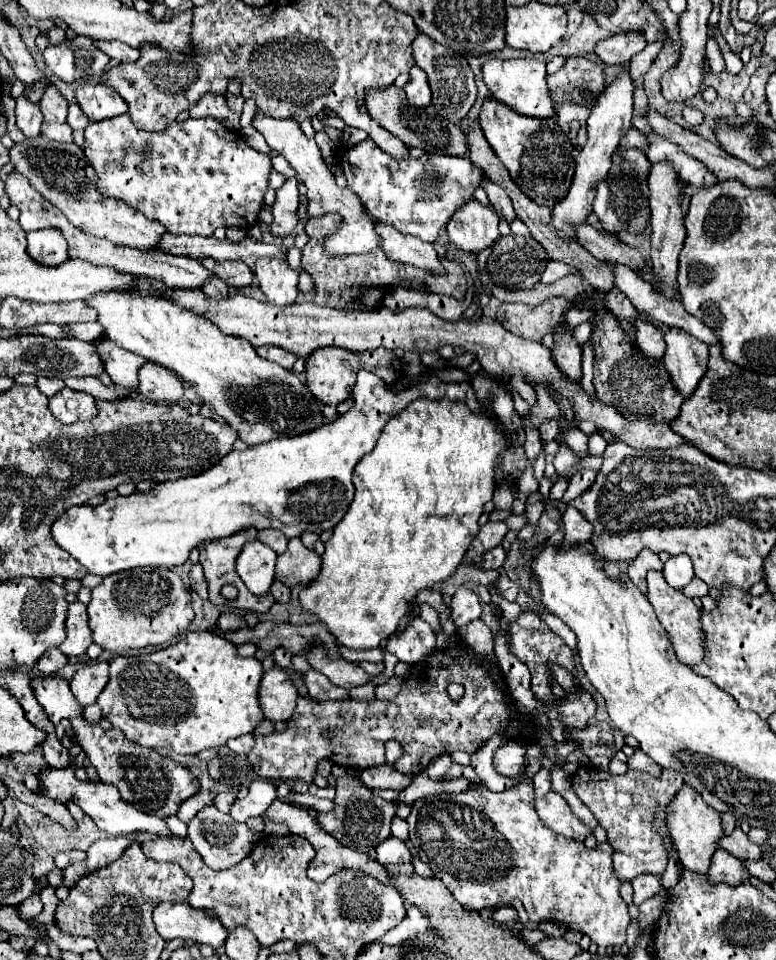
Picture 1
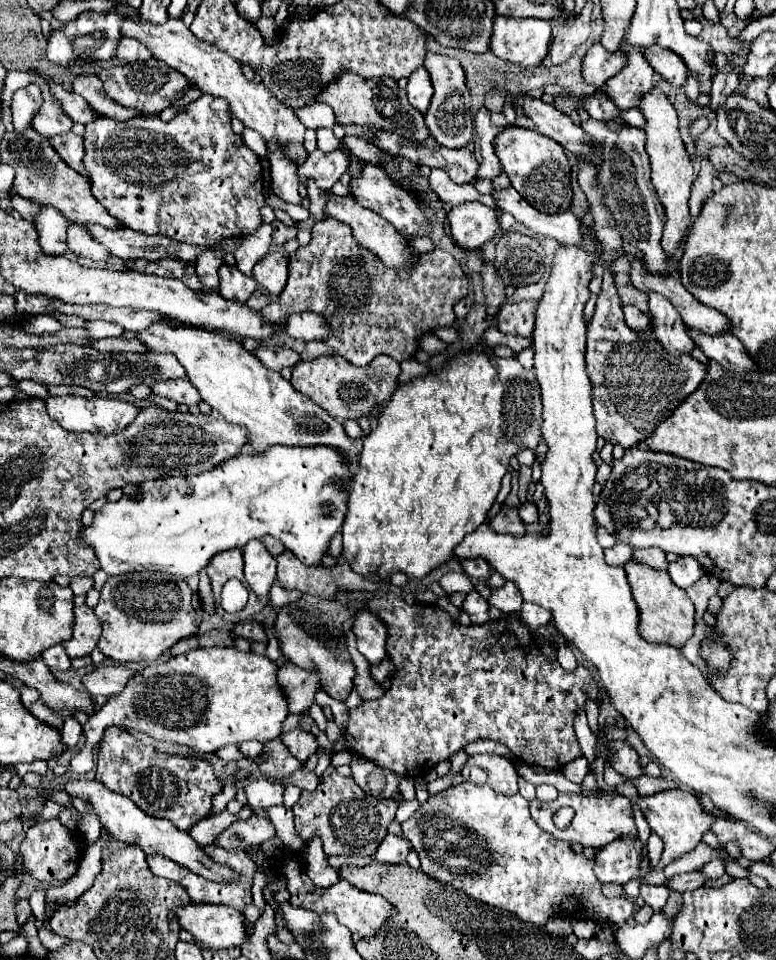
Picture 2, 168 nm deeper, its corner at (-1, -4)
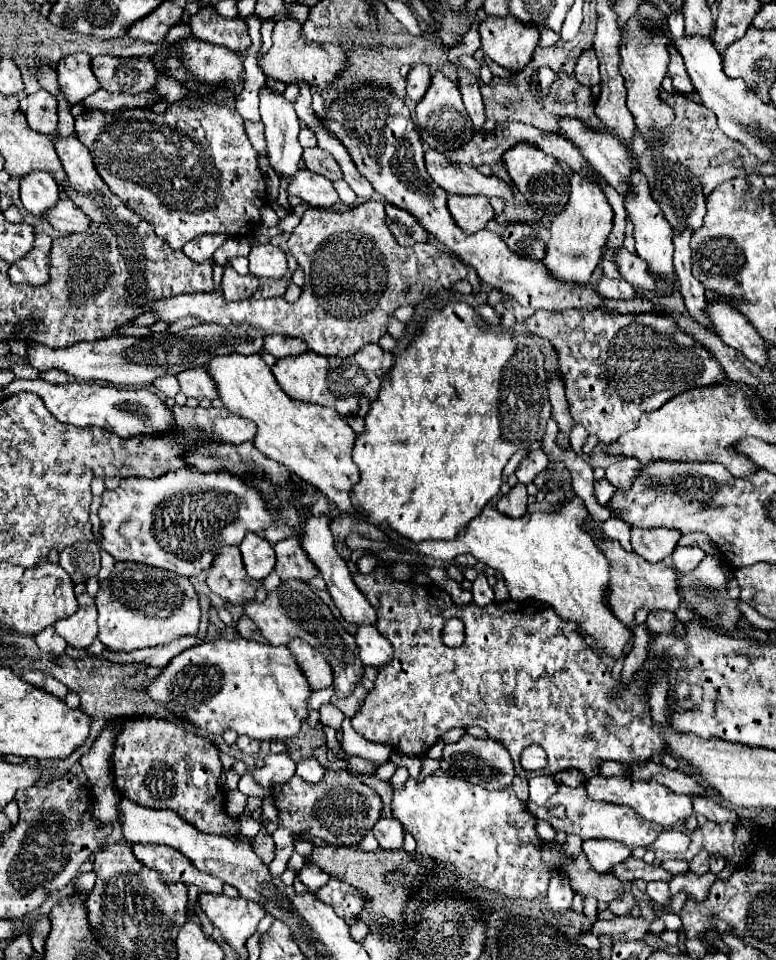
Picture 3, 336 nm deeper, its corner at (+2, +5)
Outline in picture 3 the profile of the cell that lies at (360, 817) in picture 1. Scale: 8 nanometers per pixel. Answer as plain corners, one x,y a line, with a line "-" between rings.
325,771
319,783
307,783
301,777
293,775
287,783
273,789
275,803
279,807
279,827
273,835
275,839
275,859
269,863
269,871
273,877
281,877
287,869
287,861
291,857
291,837
295,833
309,833
327,841
329,845
355,845
359,843
379,821
383,801
381,797
367,785
359,783
347,771

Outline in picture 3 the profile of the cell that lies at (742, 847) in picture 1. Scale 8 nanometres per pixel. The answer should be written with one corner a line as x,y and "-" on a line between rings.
693,797
693,809
695,809
697,815
703,815
709,821
715,821
715,823
739,821
739,815
735,811
729,811
729,809
721,807
719,803
715,803
709,797

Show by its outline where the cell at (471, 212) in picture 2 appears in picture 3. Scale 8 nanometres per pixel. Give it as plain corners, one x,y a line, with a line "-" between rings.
449,195
447,207
455,225
465,233
477,233
485,229
487,223
495,217
493,207
489,205
487,197
463,197
463,195

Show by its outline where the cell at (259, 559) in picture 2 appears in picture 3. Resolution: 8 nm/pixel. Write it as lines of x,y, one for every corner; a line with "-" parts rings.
247,533
243,543
239,545
241,555
243,555
243,565
247,569
247,575
251,579
263,581
275,565
275,551
271,547
271,543
257,535
257,533

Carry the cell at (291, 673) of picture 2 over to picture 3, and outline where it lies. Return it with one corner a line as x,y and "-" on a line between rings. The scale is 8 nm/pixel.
299,639
291,641
291,645
287,645
287,647
293,653
295,661
299,663
299,669
307,677
309,687
313,691
331,687
331,683
333,683
331,667
329,667
329,663
323,659
323,655
317,649
313,649
311,645
307,645
305,641
299,641

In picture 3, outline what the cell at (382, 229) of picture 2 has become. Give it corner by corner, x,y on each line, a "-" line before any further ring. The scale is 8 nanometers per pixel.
299,169
287,187
287,195
297,195
305,203
317,209
329,209
337,203
337,191
333,183
321,175
311,173
309,169

